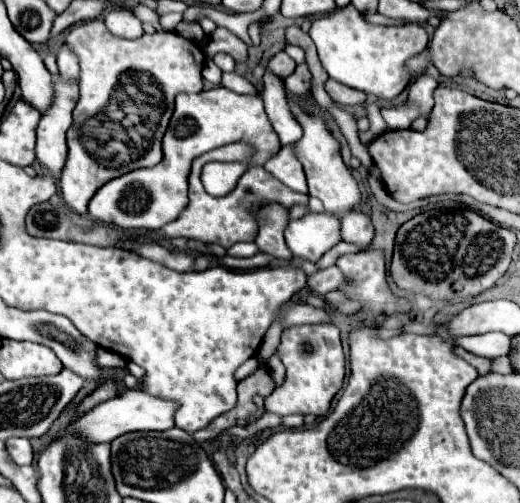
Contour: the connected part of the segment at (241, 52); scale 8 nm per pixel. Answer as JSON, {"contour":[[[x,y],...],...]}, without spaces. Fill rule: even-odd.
{"contour":[[[216,28],[215,32],[209,36],[209,44],[205,46],[205,54],[209,54],[209,52],[227,52],[241,66],[247,62],[247,46],[243,44],[243,40],[239,40],[227,28]]]}

